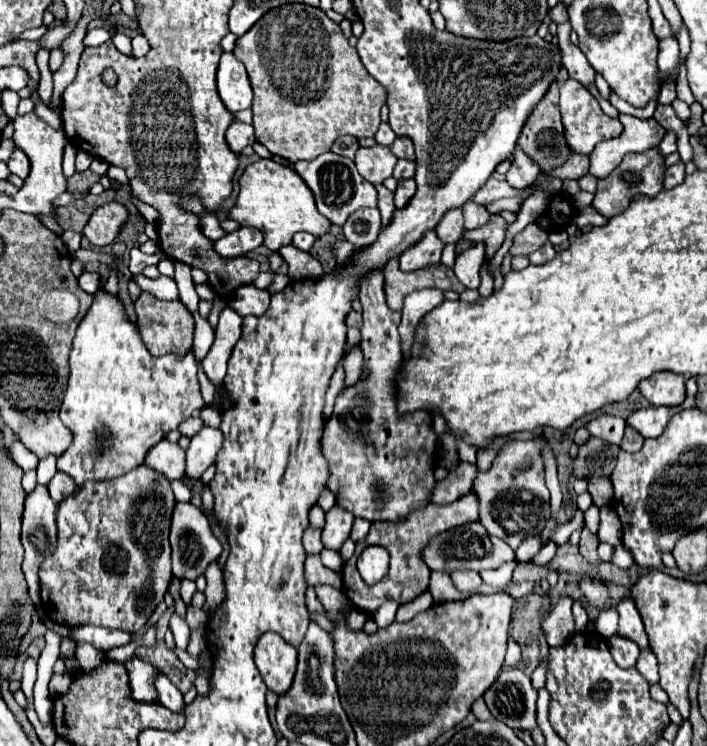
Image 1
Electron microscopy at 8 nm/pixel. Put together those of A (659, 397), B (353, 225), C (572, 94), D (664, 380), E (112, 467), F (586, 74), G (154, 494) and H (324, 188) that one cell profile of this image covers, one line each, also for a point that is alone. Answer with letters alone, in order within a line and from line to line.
A D
B
C
E
F
G
H

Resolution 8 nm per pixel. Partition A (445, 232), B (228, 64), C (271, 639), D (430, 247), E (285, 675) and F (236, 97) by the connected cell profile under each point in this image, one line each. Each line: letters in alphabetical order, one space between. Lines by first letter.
A
B F
C E
D

